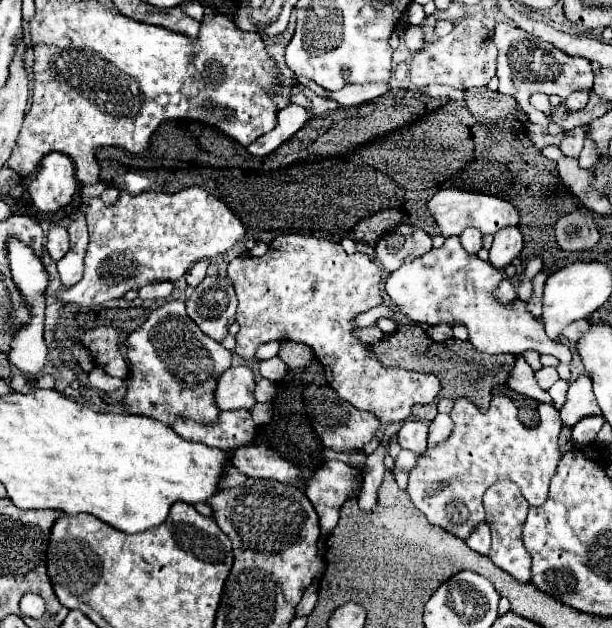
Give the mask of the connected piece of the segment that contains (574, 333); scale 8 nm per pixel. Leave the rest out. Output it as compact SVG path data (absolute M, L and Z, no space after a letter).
M582 319L582 321L576 321L576 323L572 323L572 325L568 325L564 331L562 331L562 337L566 339L566 341L578 341L588 329L590 329L592 325L586 321L586 319Z

